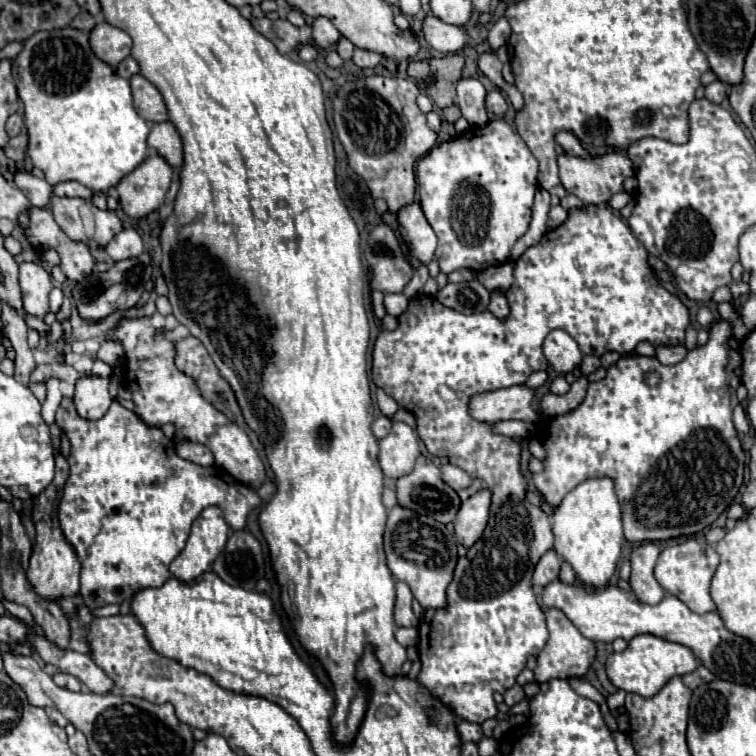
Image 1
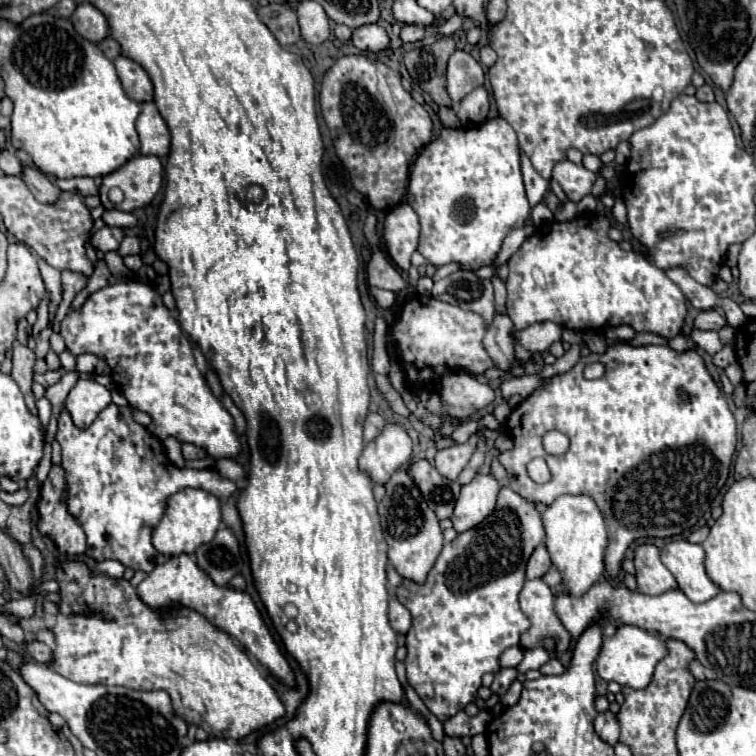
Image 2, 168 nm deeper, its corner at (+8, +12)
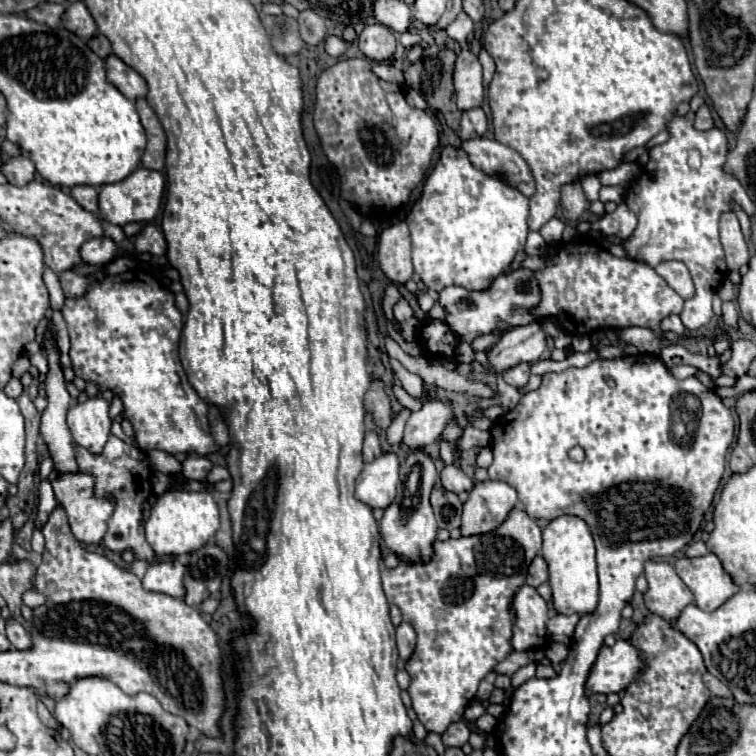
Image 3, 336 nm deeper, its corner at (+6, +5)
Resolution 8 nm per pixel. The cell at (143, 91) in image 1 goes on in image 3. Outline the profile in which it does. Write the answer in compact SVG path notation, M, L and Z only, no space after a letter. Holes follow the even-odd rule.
M116 55L106 57L106 79L110 79L110 83L130 101L146 97L148 93L146 81L132 67L122 63L122 59L118 59Z

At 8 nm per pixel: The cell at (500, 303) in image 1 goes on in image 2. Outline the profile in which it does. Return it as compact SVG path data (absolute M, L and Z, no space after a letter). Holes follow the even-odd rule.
M496 312L492 318L492 326L484 336L484 348L488 350L496 366L506 370L514 364L512 346L514 346L514 324L504 312Z

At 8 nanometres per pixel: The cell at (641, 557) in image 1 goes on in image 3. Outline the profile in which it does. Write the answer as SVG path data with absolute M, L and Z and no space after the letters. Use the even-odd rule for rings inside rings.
M648 561L644 567L644 575L650 585L644 593L644 603L650 613L674 623L682 609L694 603L692 591L684 585L670 563Z

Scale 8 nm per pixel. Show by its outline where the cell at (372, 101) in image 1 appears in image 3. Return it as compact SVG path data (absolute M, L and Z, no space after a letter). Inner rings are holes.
M344 59L344 61L338 61L336 65L328 67L326 71L322 71L322 75L318 77L318 83L316 83L314 127L316 127L316 133L318 133L318 137L320 137L324 155L328 157L328 161L330 161L330 163L338 169L338 173L340 173L340 193L342 193L342 197L344 197L346 201L354 203L356 207L362 207L362 209L390 211L390 209L396 209L396 207L408 203L412 191L424 181L424 177L426 177L426 173L428 173L428 169L430 169L432 153L434 153L434 149L438 147L438 125L434 123L434 119L432 119L428 113L424 113L424 111L420 111L420 109L416 109L416 107L410 107L410 105L406 103L406 99L402 99L402 97L400 97L400 99L394 97L394 99L390 101L390 99L386 97L386 91L384 91L382 85L380 85L380 79L378 79L376 75L372 75L372 71L370 71L370 61L366 61L366 59Z

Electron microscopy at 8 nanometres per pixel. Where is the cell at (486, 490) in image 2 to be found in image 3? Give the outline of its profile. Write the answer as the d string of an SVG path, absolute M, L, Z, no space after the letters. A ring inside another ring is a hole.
M504 481L476 483L462 511L462 535L482 535L500 527L518 505L514 487Z

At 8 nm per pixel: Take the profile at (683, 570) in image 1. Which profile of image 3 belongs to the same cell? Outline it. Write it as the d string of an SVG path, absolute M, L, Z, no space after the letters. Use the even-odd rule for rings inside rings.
M714 553L696 557L696 559L682 557L676 561L674 567L676 567L678 577L694 593L696 605L702 611L718 609L734 593L740 591L740 587L734 583L734 579L730 579L730 575L726 575L722 561Z

